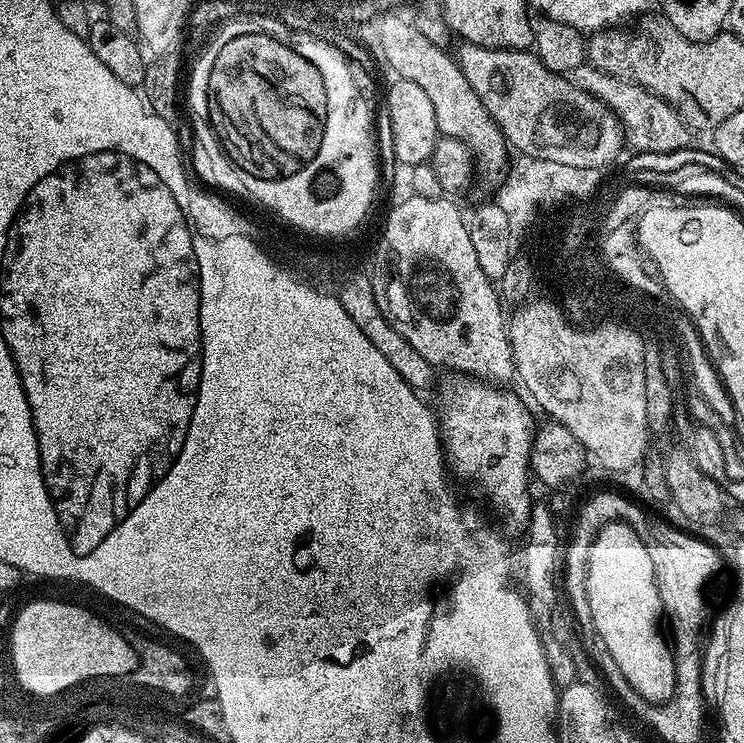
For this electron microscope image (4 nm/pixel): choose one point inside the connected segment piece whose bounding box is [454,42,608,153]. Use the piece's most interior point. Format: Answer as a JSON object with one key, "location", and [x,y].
{"location":[515,88]}

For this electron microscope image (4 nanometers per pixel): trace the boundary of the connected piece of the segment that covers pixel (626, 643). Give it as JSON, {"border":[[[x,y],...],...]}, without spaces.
{"border":[[[608,522],[597,531],[588,552],[586,598],[592,615],[592,628],[602,634],[606,650],[614,654],[618,670],[644,700],[663,702],[676,688],[673,649],[660,637],[656,623],[662,620],[660,585],[656,583],[656,562],[649,545],[628,522]]]}

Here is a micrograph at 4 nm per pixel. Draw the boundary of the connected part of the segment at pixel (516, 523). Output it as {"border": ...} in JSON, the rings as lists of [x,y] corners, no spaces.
{"border":[[[463,374],[445,377],[438,384],[440,393],[434,411],[447,467],[457,481],[469,480],[484,495],[485,502],[500,515],[499,523],[509,533],[523,533],[531,521],[534,503],[533,497],[528,497],[533,409],[528,409],[514,393],[507,392],[507,387]]]}

